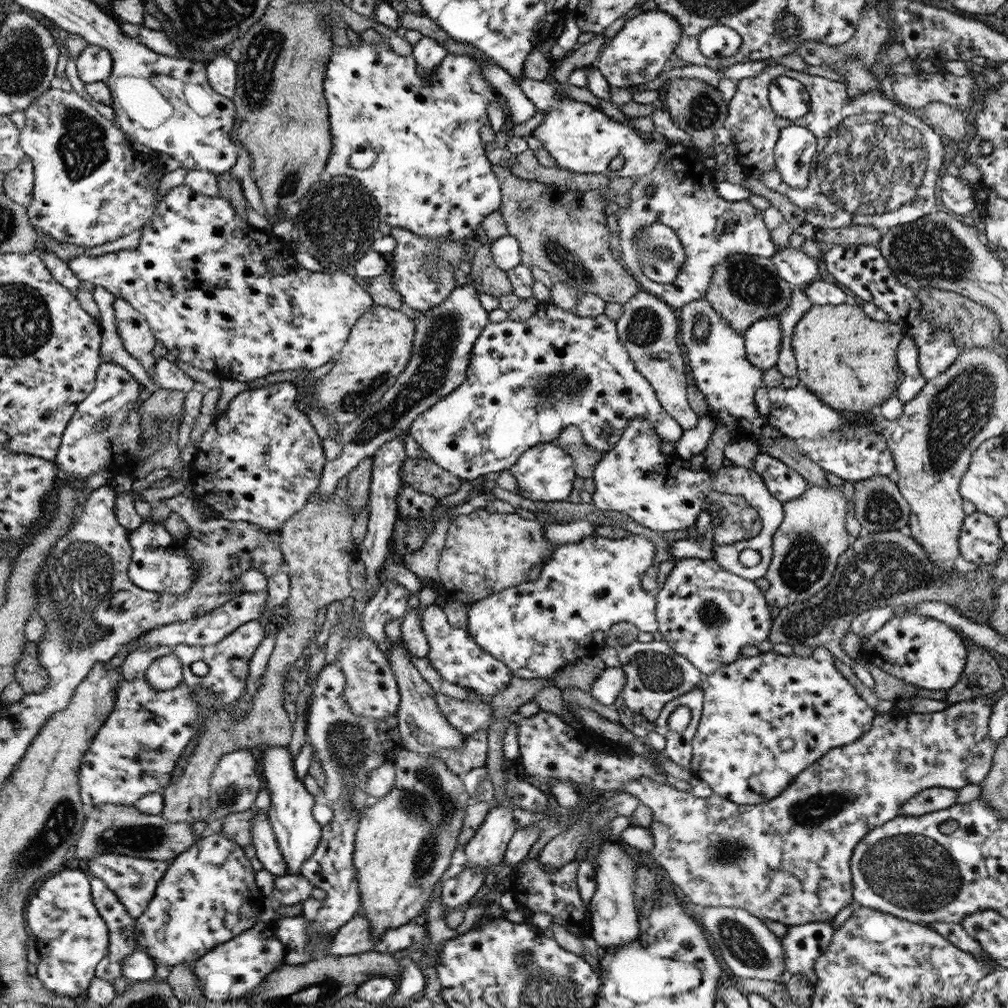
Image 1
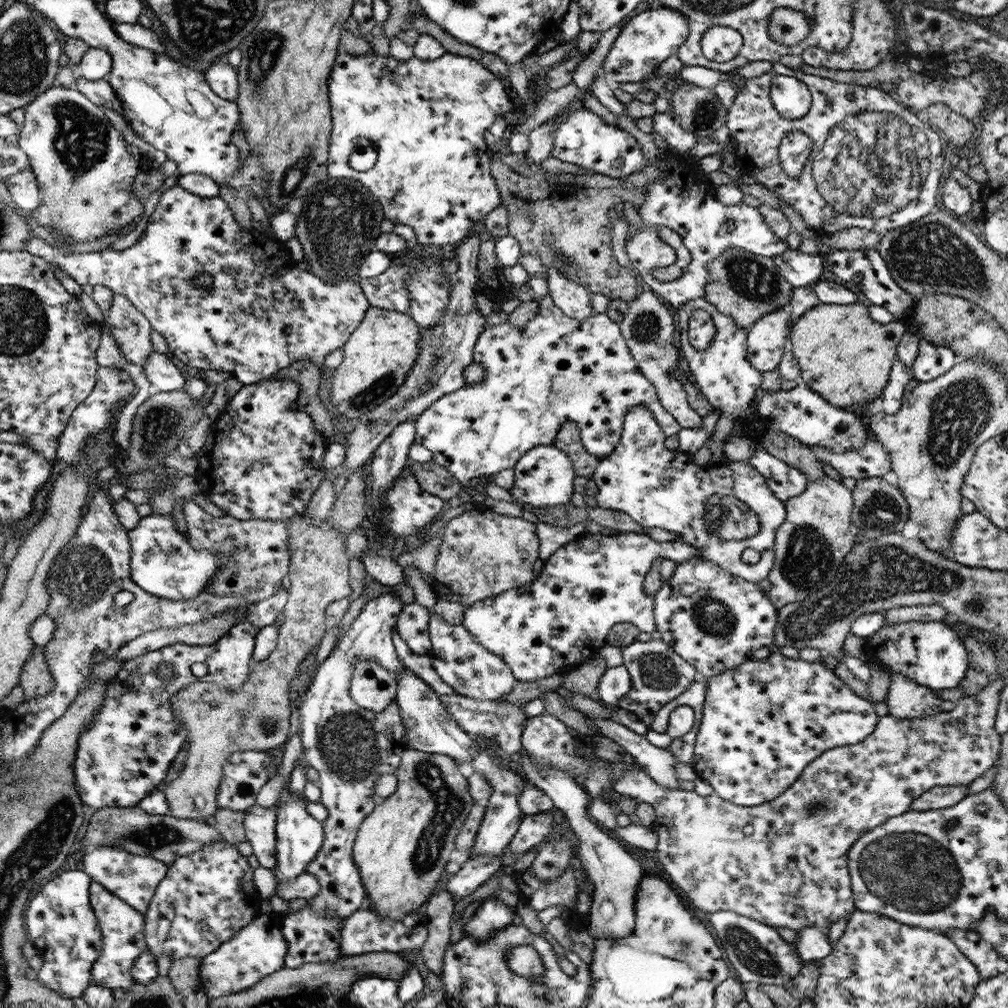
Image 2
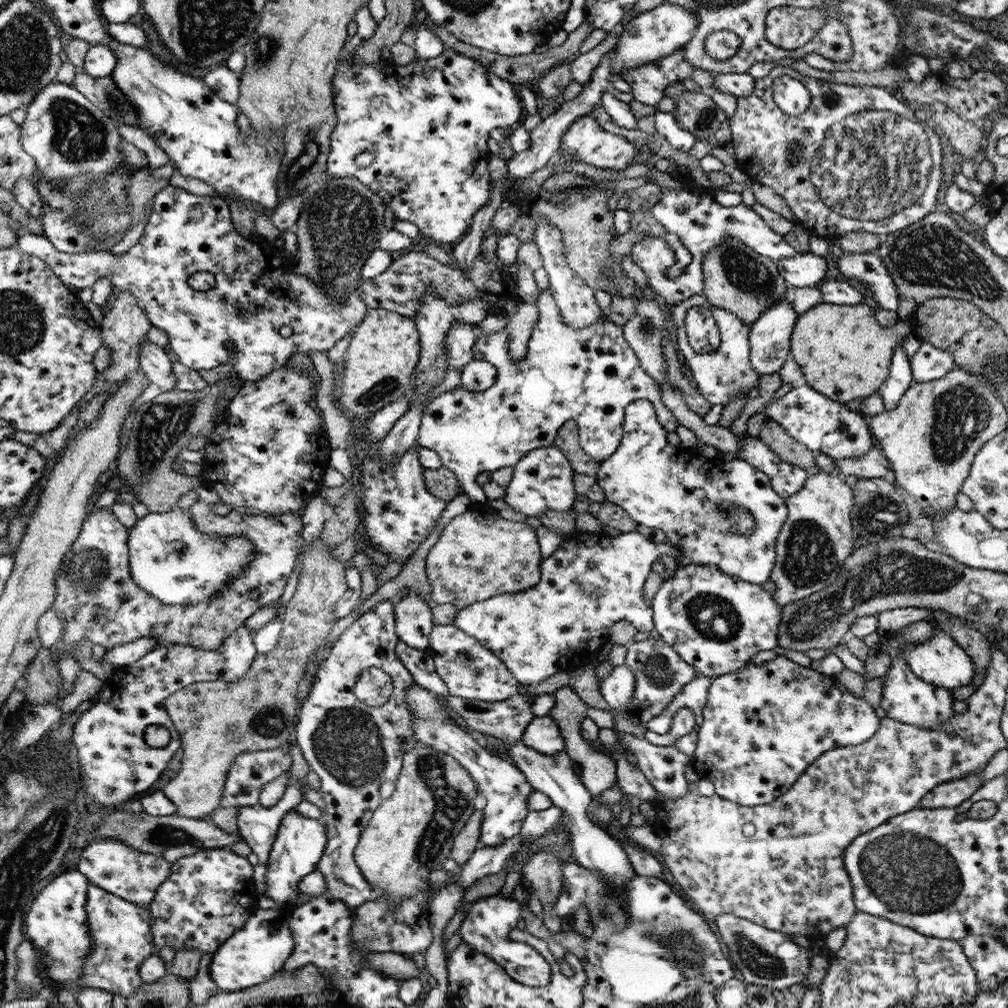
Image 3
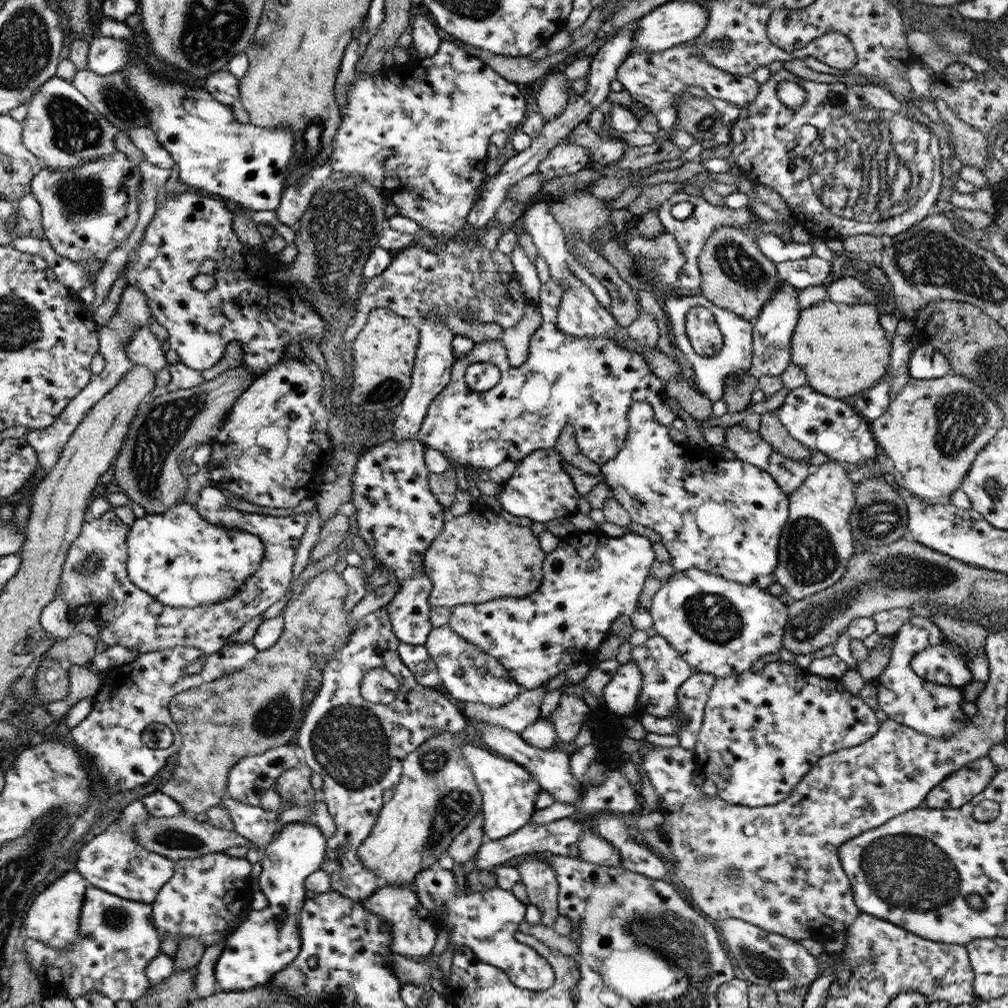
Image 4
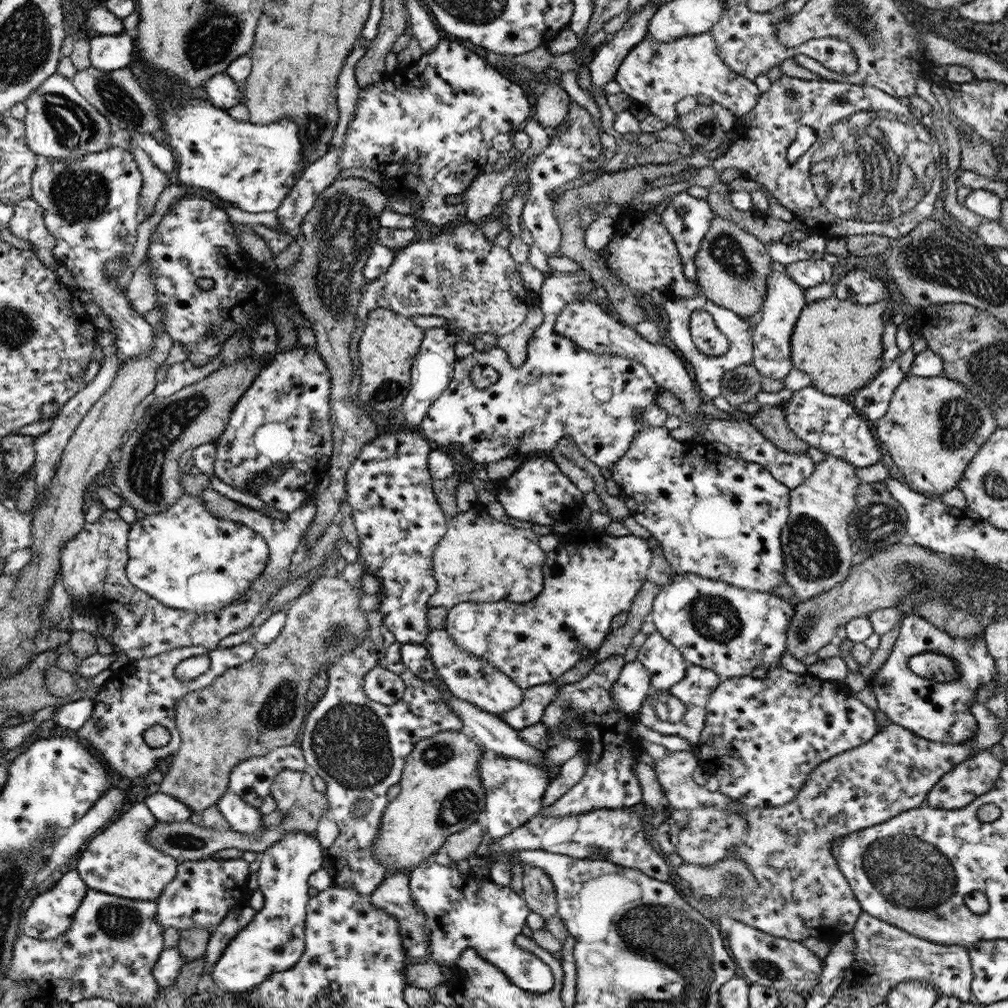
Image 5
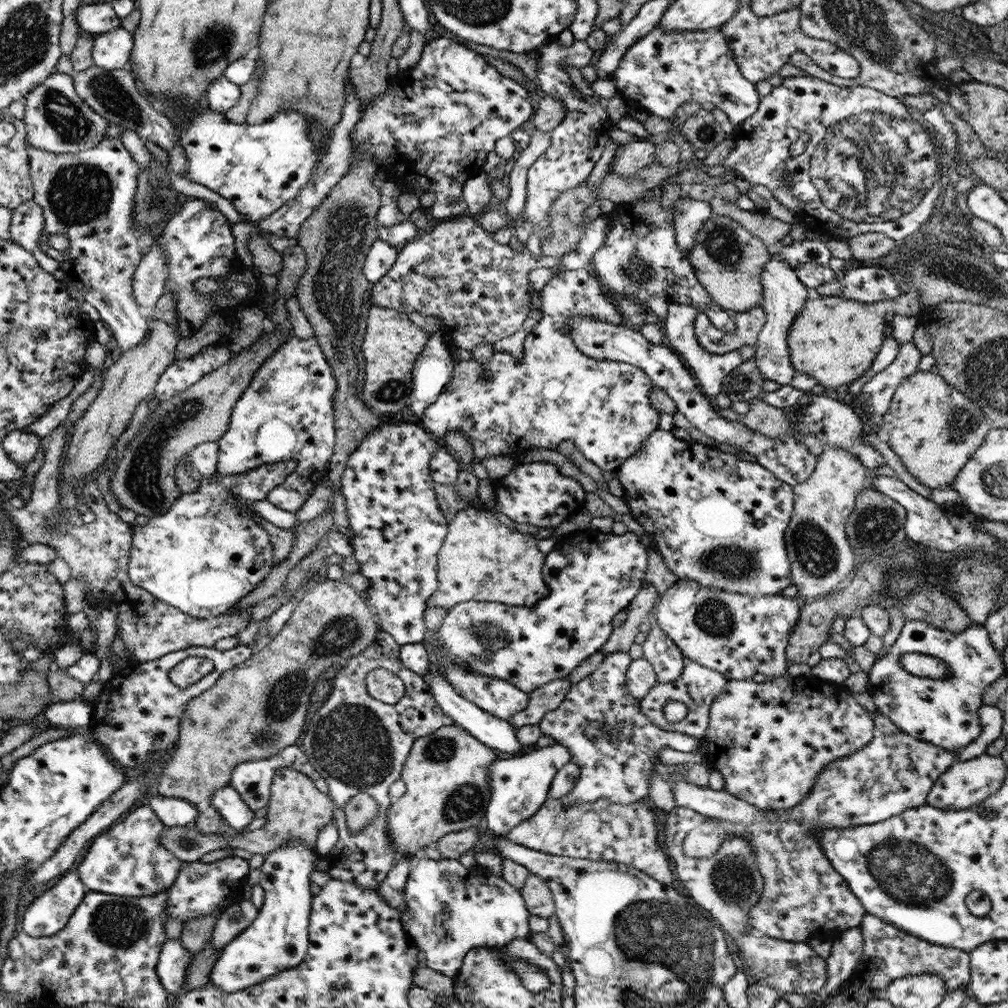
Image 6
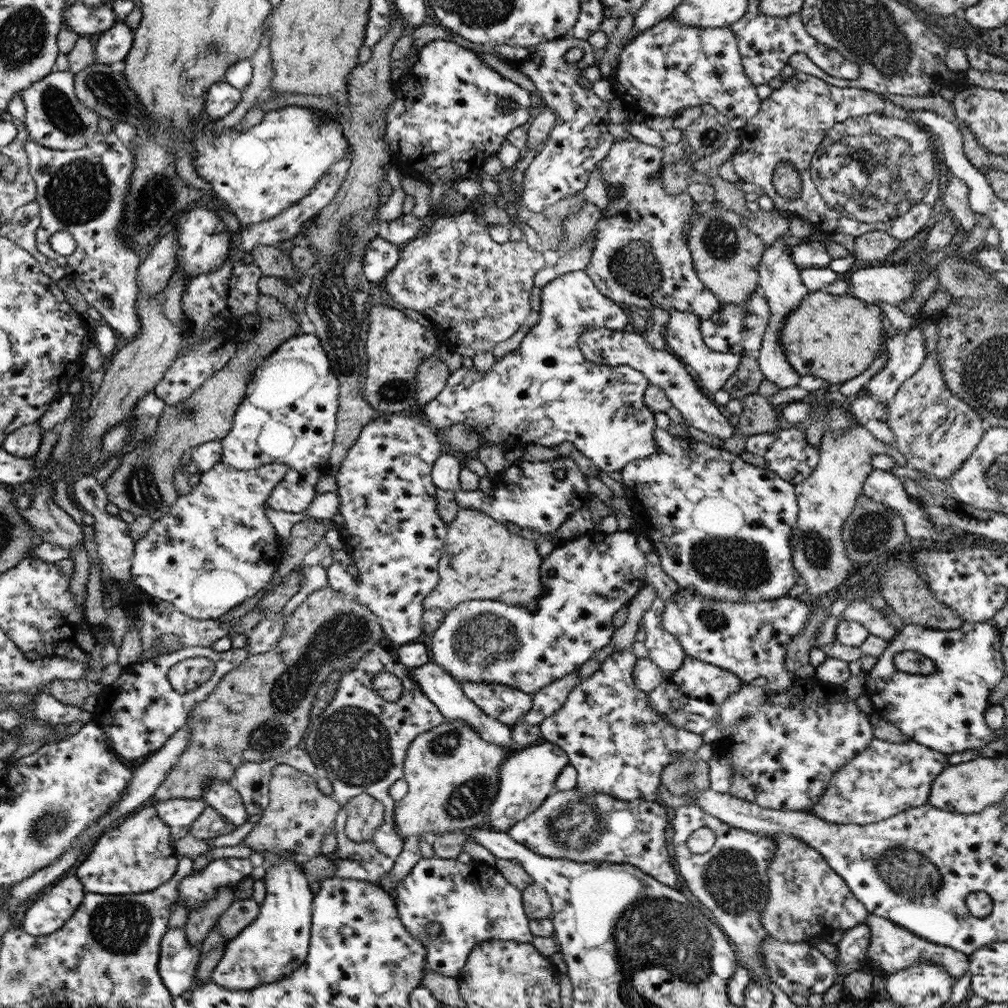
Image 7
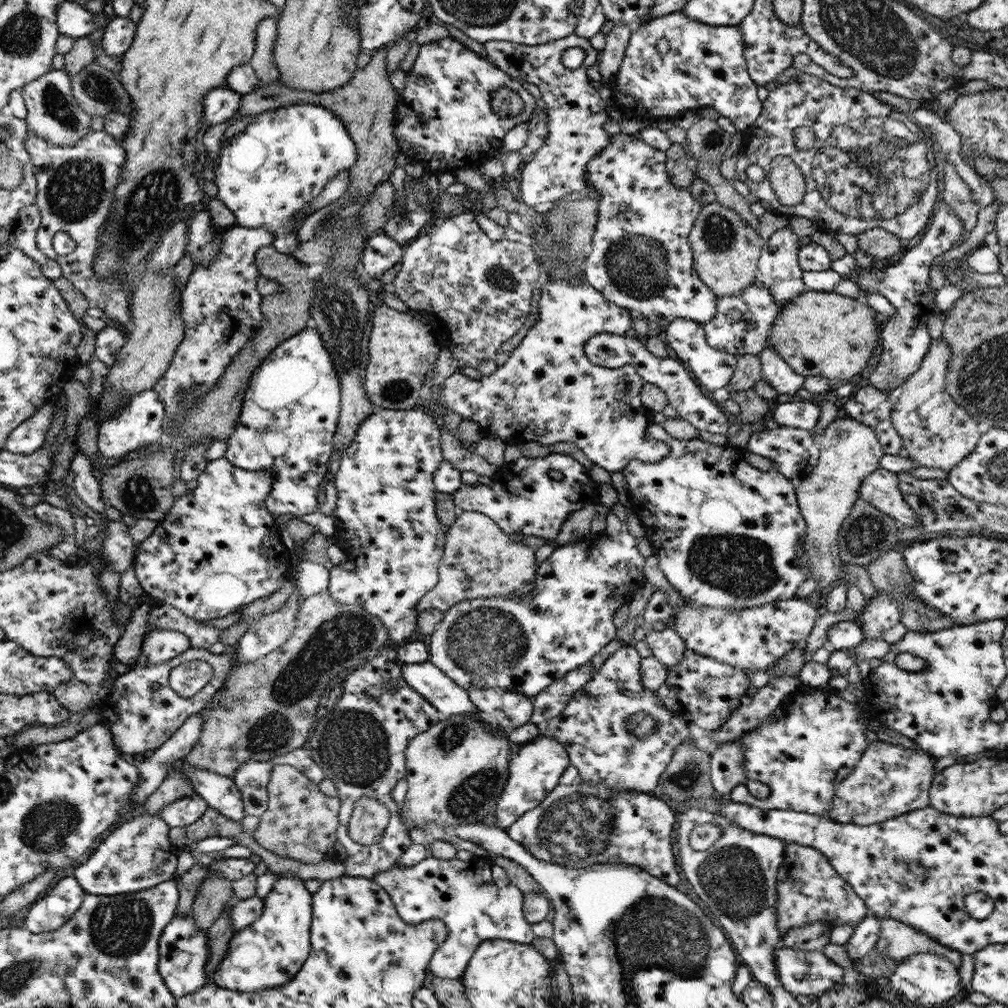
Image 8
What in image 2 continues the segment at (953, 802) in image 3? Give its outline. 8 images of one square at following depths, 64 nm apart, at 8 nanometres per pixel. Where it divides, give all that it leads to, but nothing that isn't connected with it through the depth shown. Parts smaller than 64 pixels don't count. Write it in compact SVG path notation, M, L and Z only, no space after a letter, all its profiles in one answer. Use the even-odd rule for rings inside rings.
M968 785L963 786L934 786L910 803L910 810L914 812L938 810L954 806L968 796Z

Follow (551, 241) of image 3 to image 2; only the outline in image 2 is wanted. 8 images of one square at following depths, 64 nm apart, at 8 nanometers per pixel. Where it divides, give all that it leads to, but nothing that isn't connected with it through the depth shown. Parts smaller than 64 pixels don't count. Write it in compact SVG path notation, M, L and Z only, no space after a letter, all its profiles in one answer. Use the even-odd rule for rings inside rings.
M547 270L547 286L553 304L568 318L584 321L588 318L595 320L596 312L591 309L591 294L586 288L570 282L558 270Z

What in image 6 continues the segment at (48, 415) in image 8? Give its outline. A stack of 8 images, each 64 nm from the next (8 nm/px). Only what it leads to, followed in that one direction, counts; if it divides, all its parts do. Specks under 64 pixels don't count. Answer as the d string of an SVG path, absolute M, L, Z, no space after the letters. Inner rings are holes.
M24 428L10 433L2 440L1 445L13 462L26 466L34 460L34 456L40 450L41 438Z

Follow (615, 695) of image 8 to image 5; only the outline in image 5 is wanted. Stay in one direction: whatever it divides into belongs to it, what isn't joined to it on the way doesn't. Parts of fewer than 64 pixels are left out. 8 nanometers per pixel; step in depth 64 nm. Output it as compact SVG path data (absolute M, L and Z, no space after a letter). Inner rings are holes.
M623 655L606 658L590 671L581 681L562 685L556 699L545 707L541 722L559 733L565 740L575 740L581 744L579 752L585 752L588 759L586 774L568 792L564 793L549 807L542 808L544 816L566 816L584 814L596 808L631 808L642 800L640 782L636 777L638 752L632 741L644 741L666 747L669 751L691 750L684 738L675 735L662 735L648 729L637 720L637 715L622 713L610 698L610 688L618 679L626 664ZM567 724L567 726L561 726Z

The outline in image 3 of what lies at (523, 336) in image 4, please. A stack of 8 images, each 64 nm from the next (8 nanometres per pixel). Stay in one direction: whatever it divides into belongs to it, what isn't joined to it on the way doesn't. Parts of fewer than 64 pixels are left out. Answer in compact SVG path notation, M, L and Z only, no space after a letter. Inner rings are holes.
M522 303L516 309L516 315L510 317L506 329L510 333L509 351L511 358L519 360L526 355L532 327L538 321L539 310L536 303Z

